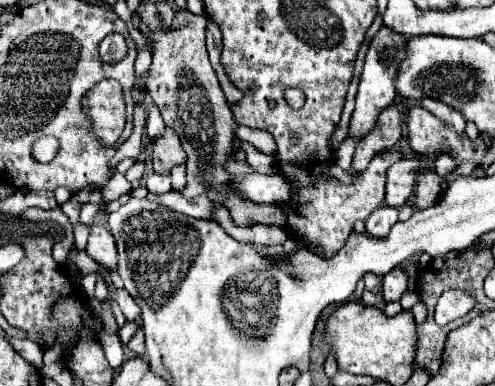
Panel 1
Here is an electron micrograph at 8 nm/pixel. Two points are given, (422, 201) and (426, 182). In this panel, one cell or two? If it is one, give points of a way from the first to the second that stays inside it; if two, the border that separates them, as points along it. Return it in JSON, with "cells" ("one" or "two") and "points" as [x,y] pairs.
{"cells":"one","points":[[424,192]]}

